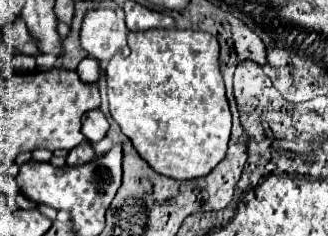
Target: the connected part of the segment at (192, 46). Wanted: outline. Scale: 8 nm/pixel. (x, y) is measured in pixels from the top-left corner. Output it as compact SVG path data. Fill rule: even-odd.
M155 29L129 33L131 55L113 55L105 67L109 113L141 155L157 173L171 179L205 177L227 153L231 111L225 99L225 83L219 67L219 43L211 33L193 29Z

